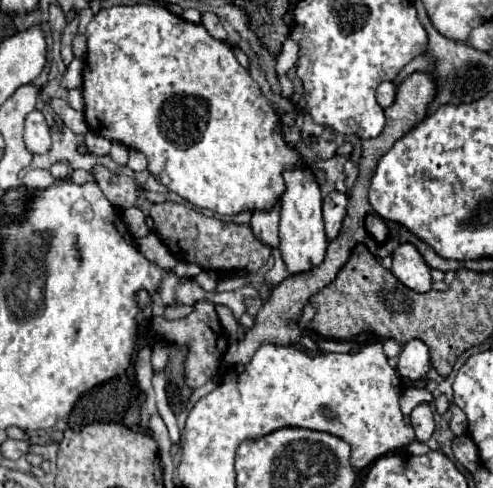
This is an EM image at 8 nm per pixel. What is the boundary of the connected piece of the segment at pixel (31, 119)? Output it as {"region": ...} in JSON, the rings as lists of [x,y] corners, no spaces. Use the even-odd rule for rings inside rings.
{"region":[[[35,109],[25,117],[23,139],[25,139],[25,147],[31,153],[47,153],[49,151],[51,137],[49,137],[49,127],[47,127],[41,111]]]}

